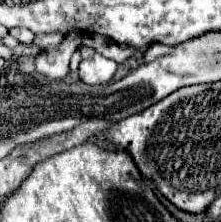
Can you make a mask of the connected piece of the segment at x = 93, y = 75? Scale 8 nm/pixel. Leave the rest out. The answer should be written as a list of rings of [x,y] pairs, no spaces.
[[[95,54],[93,58],[89,60],[83,60],[81,66],[79,66],[79,78],[85,82],[85,84],[91,84],[91,86],[99,86],[99,84],[107,84],[113,74],[117,70],[117,64],[101,54]]]

